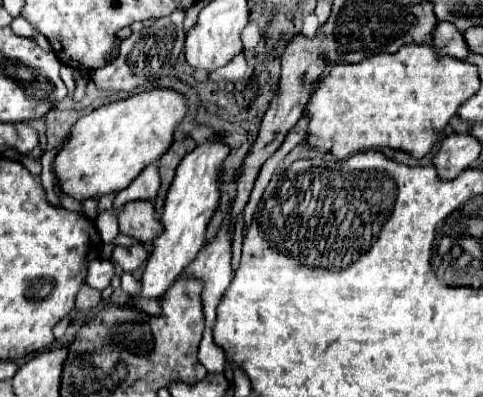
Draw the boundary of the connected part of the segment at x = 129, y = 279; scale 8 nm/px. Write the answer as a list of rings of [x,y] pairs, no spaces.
[[[124,273],[122,275],[122,291],[126,291],[128,295],[140,293],[140,285],[142,285],[142,281],[136,279],[132,273]]]

